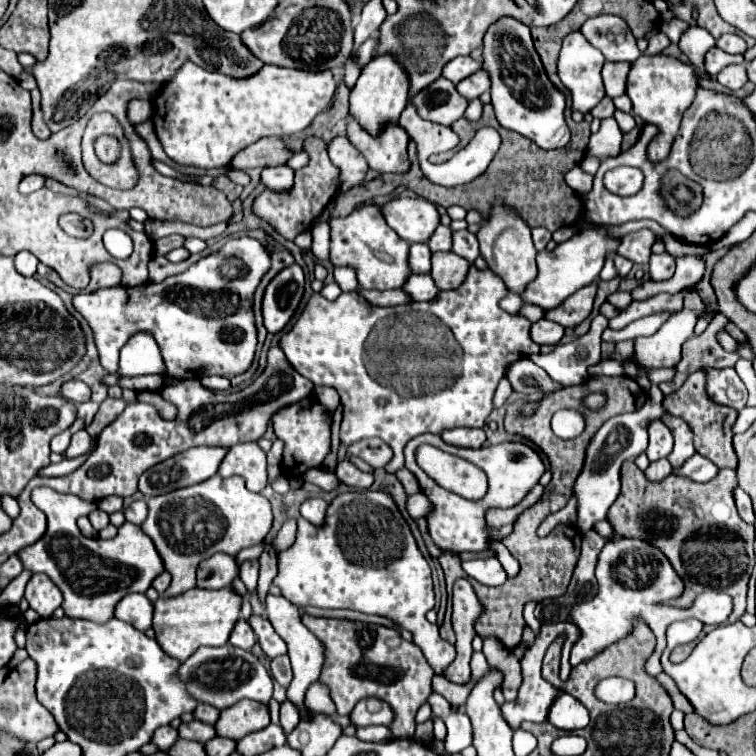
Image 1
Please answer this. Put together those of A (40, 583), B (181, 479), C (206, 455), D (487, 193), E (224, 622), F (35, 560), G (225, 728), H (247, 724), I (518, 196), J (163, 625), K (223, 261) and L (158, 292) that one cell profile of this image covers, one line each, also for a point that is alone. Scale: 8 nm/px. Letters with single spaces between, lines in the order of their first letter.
A
B C
D I
E J
F
G H
K L

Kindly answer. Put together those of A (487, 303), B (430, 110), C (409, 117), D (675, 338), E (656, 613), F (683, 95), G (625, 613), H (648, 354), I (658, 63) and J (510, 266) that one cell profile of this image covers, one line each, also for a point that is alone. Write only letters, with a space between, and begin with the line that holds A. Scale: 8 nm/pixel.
A
B
C
D H
E G
F I
J

